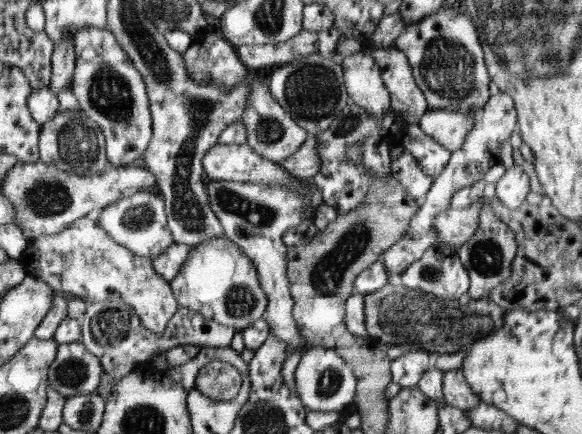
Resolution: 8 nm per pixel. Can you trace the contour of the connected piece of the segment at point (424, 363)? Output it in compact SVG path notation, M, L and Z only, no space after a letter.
M417 348L407 349L391 363L393 383L399 384L401 388L417 386L429 365L429 352Z

